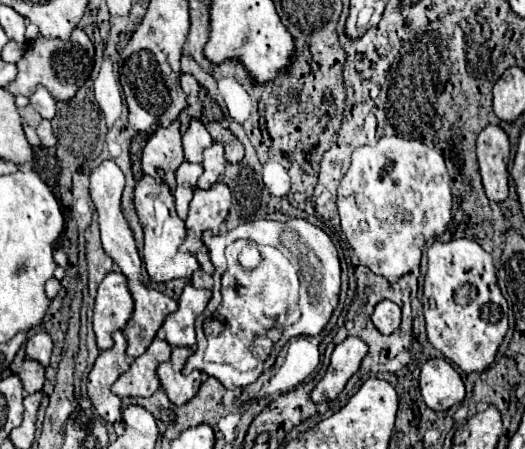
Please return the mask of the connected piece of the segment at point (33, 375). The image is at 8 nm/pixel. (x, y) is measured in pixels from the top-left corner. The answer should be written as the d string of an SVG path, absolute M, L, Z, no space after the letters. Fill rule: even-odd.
M26 358L20 372L18 372L26 394L34 394L40 392L44 386L44 366L32 358Z

